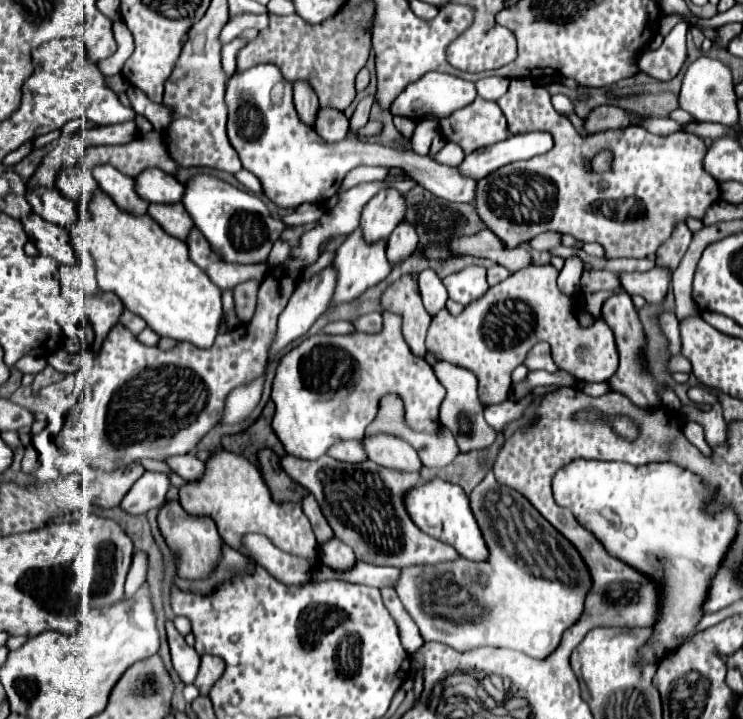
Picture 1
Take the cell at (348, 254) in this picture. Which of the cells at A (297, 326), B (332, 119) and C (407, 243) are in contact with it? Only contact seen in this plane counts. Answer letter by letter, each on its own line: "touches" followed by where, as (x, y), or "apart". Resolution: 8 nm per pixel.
A: touches (334, 284)
B: apart
C: touches (386, 254)

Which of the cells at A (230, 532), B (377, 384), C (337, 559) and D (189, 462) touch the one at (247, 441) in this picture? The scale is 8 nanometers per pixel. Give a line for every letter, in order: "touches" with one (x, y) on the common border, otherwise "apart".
A: touches (240, 454)
B: touches (273, 429)
C: apart
D: apart

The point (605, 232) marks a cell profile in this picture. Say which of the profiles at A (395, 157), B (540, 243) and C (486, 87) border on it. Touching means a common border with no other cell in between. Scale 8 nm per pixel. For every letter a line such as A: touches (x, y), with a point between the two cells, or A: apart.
A: touches (474, 193)
B: touches (541, 233)
C: touches (504, 92)

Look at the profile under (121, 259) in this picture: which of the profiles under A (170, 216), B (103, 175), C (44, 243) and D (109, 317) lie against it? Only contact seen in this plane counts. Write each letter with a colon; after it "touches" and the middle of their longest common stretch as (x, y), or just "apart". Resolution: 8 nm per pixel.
A: touches (163, 228)
B: touches (118, 206)
C: touches (70, 242)
D: touches (114, 294)

